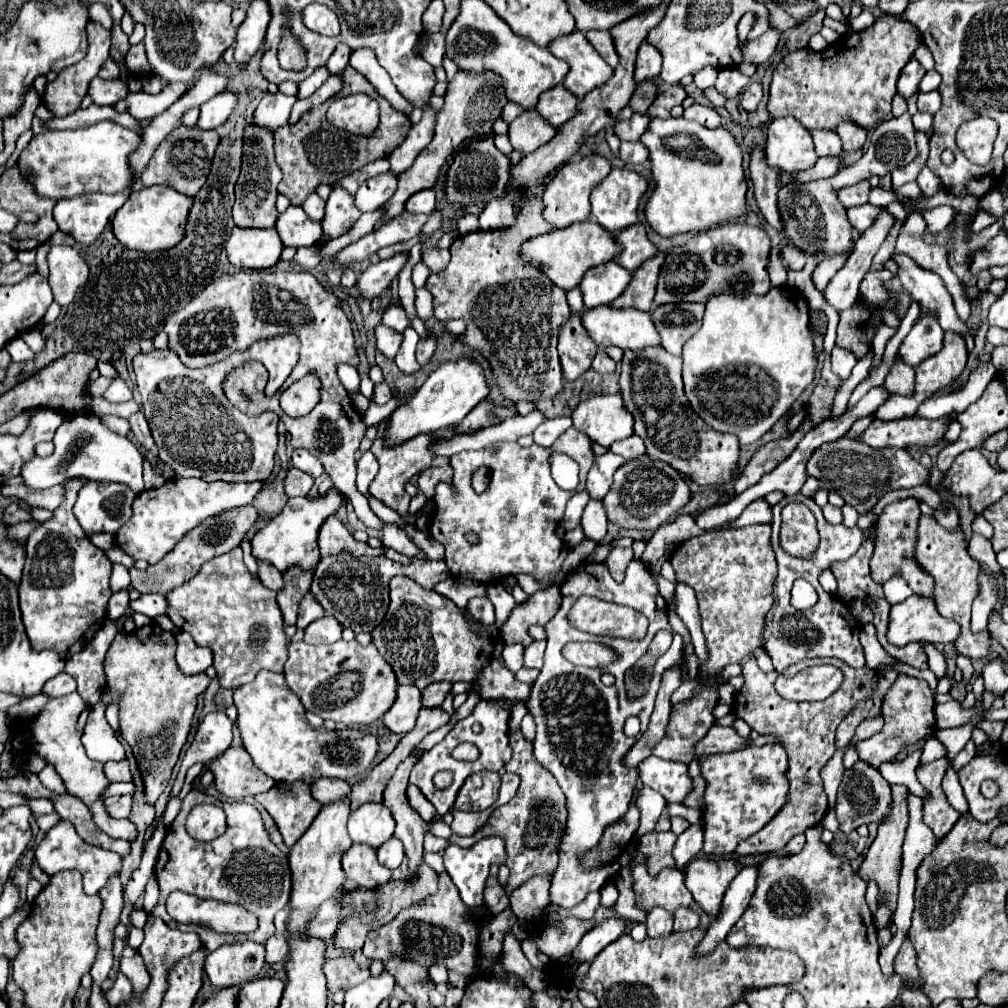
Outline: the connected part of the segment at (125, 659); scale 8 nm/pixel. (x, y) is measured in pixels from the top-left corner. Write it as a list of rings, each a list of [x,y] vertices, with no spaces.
[[[148,624],[130,634],[118,634],[106,654],[106,686],[110,688],[110,694],[104,700],[110,704],[120,696],[120,734],[134,750],[146,784],[146,800],[152,804],[170,780],[172,768],[178,762],[180,750],[190,732],[196,700],[210,684],[206,674],[182,674],[174,654],[174,634],[162,630],[158,624]]]

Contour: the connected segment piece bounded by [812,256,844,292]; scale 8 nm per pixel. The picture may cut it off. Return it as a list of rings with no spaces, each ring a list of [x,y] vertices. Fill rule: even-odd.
[[[836,256],[836,260],[828,260],[828,264],[818,264],[814,274],[812,274],[812,282],[814,282],[816,290],[824,292],[828,282],[836,274],[836,270],[840,270],[842,266],[844,266],[844,256]]]

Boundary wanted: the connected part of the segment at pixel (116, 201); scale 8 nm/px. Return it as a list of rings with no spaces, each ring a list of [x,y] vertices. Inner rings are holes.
[[[126,186],[116,194],[92,192],[72,200],[58,200],[54,206],[54,220],[64,234],[76,240],[76,244],[92,246],[114,212],[126,202],[132,188],[134,186]]]

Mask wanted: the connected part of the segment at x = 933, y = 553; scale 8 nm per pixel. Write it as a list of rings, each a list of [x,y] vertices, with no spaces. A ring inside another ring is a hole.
[[[924,514],[920,516],[916,560],[936,580],[934,600],[936,600],[938,612],[948,620],[954,620],[960,624],[960,640],[956,640],[956,650],[960,654],[970,656],[972,660],[978,660],[978,658],[990,658],[990,636],[987,630],[974,634],[970,629],[972,600],[976,598],[976,592],[978,592],[976,578],[980,572],[980,564],[968,556],[966,546],[968,546],[968,540],[964,538],[962,528],[950,532],[944,526],[940,526],[934,520],[934,516],[924,516]]]

